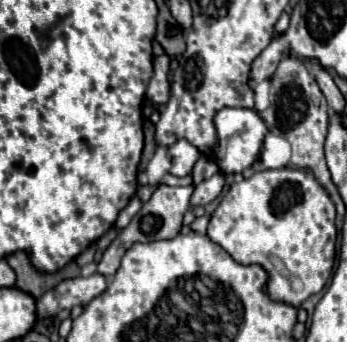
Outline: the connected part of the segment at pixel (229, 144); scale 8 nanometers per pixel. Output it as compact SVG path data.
M222 108L214 116L214 126L216 126L216 146L212 154L224 174L244 172L254 164L254 160L260 158L260 150L264 144L264 136L268 134L268 128L258 112L250 108Z

